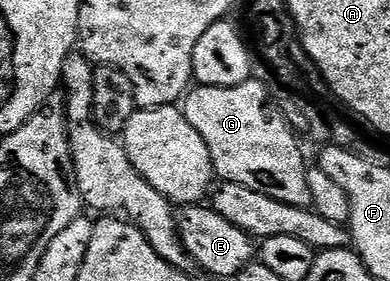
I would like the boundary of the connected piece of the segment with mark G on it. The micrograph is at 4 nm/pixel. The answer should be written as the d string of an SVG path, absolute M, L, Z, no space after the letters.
M250 79L236 85L235 87L211 87L210 85L197 85L190 88L189 92L183 98L183 112L187 123L191 123L191 127L195 127L195 131L199 131L199 135L203 135L203 143L207 143L207 151L211 151L211 163L213 164L213 172L221 181L230 181L231 183L239 183L243 187L251 187L251 191L259 191L259 195L267 195L271 199L279 199L279 203L287 203L291 207L299 207L300 209L307 209L312 206L311 187L307 187L307 175L309 169L305 165L305 157L301 154L302 142L299 140L296 133L289 128L289 122L285 120L284 116L273 114L274 106L271 104L271 93L265 90L265 85L256 79Z

